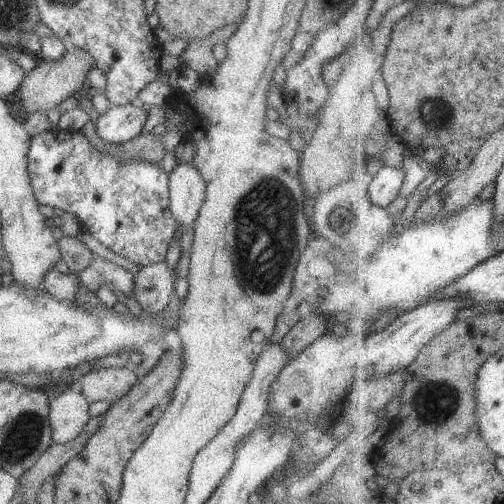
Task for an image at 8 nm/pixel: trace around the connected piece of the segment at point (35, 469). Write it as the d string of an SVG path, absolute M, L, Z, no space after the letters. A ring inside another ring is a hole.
M102 415L91 416L76 438L73 438L66 444L49 444L47 449L43 450L37 461L18 479L18 488L22 497L21 501L27 503L35 502L35 492L39 490L39 486L42 486L43 482L46 482L49 478L59 474L61 468L71 458L79 454L87 440L99 428L102 418Z

